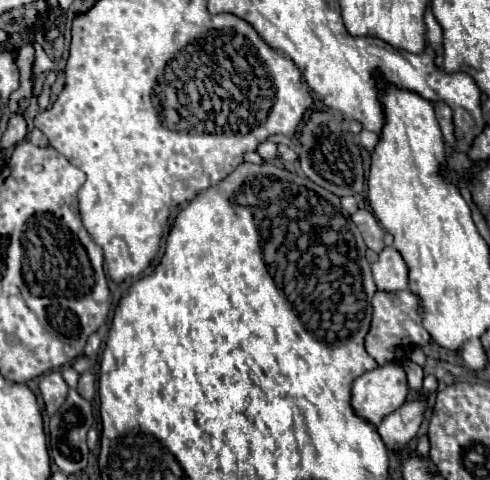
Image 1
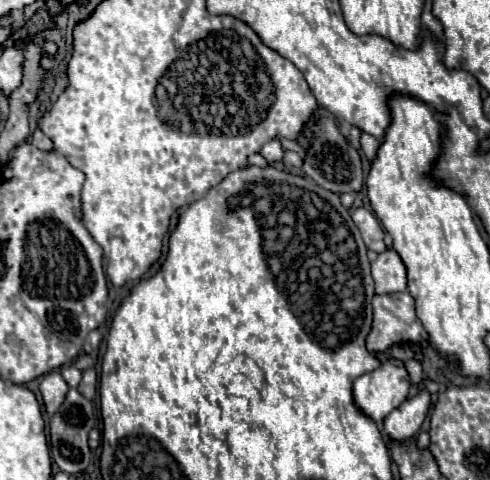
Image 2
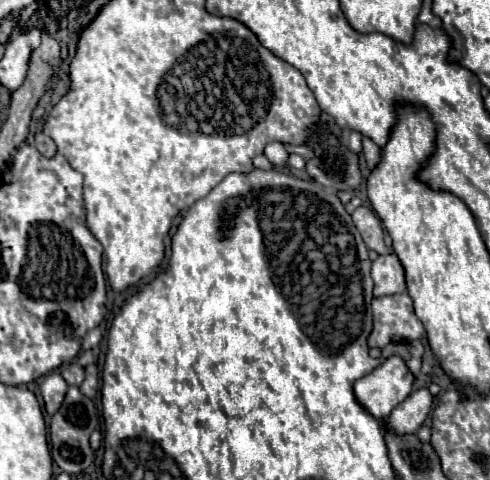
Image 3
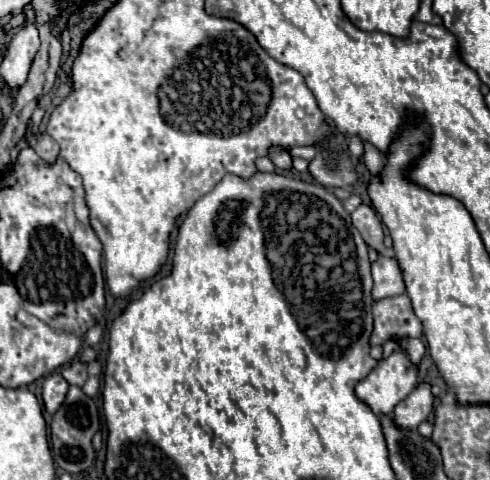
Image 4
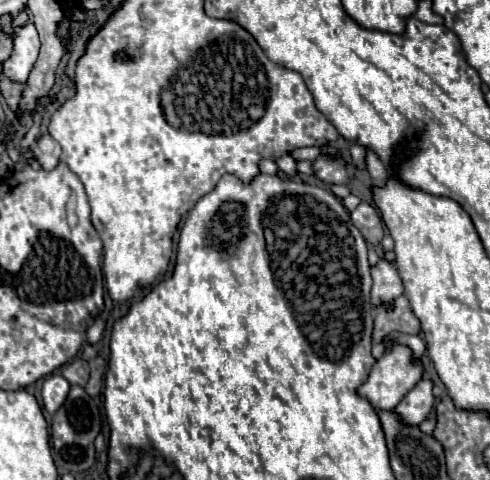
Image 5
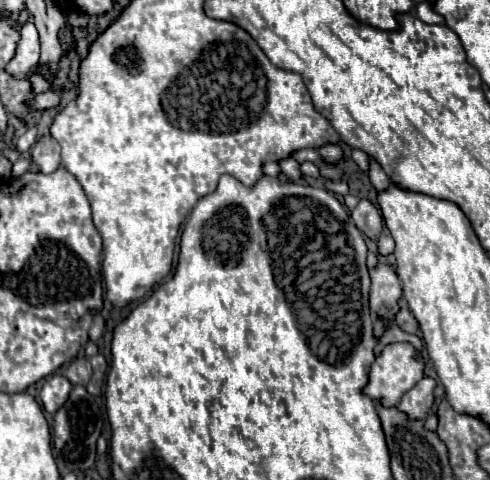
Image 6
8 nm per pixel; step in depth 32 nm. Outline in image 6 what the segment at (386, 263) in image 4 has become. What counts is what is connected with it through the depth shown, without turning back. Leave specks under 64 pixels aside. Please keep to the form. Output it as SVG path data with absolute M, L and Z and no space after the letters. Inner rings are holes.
M380 262L376 268L370 270L372 288L370 288L370 308L374 316L384 316L392 320L398 308L398 298L402 296L402 284L396 270Z

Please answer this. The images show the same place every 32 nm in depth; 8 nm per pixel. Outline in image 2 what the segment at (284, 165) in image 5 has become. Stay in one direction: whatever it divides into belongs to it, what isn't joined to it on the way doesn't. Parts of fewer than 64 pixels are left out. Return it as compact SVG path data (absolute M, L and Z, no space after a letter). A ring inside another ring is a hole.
M272 140L272 142L268 142L268 144L264 144L264 146L260 148L260 154L262 154L268 162L280 162L282 156L284 156L284 150L282 150L282 146L280 146L278 140Z

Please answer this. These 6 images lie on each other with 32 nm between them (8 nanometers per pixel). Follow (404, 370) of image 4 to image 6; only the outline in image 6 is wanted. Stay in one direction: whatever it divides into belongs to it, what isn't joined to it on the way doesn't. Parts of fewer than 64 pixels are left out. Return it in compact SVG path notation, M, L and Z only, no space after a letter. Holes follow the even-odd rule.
M388 344L382 350L382 354L374 360L370 368L370 380L362 388L362 392L370 396L376 404L384 408L392 408L400 402L404 392L408 392L422 378L422 372L424 372L424 360L410 344Z

